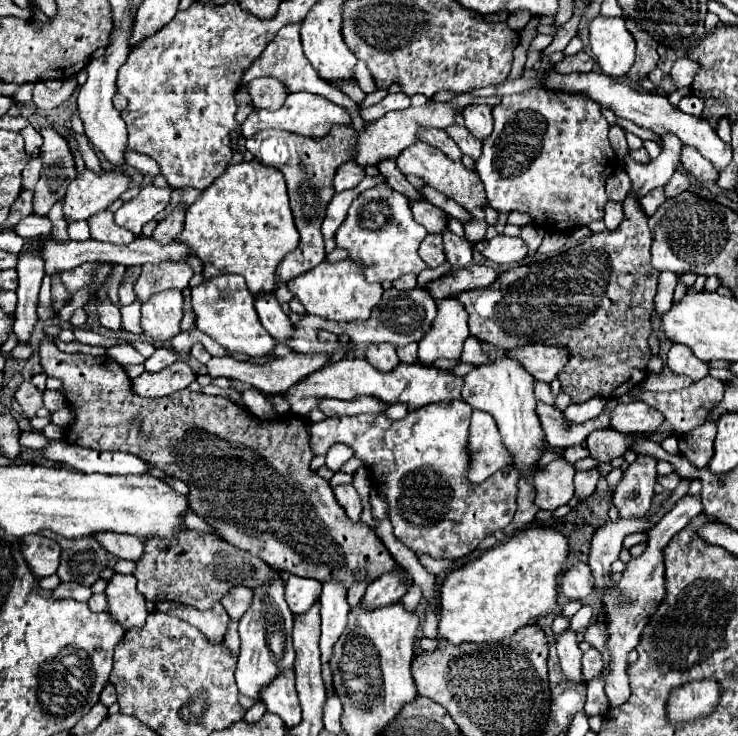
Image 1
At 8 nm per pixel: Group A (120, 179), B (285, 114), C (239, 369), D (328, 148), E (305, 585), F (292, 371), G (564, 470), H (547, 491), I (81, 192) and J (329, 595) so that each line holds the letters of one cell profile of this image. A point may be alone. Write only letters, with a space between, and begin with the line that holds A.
A I
B
C F
D
E
G H
J

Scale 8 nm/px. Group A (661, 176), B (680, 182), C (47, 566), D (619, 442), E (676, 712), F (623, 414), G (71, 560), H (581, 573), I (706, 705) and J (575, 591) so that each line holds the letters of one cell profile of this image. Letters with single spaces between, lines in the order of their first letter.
A
B
C
D
E I
F
G
H J

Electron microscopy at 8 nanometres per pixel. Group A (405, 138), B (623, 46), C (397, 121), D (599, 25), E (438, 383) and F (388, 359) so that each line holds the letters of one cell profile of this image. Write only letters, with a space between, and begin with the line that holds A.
A C
B D
E
F

